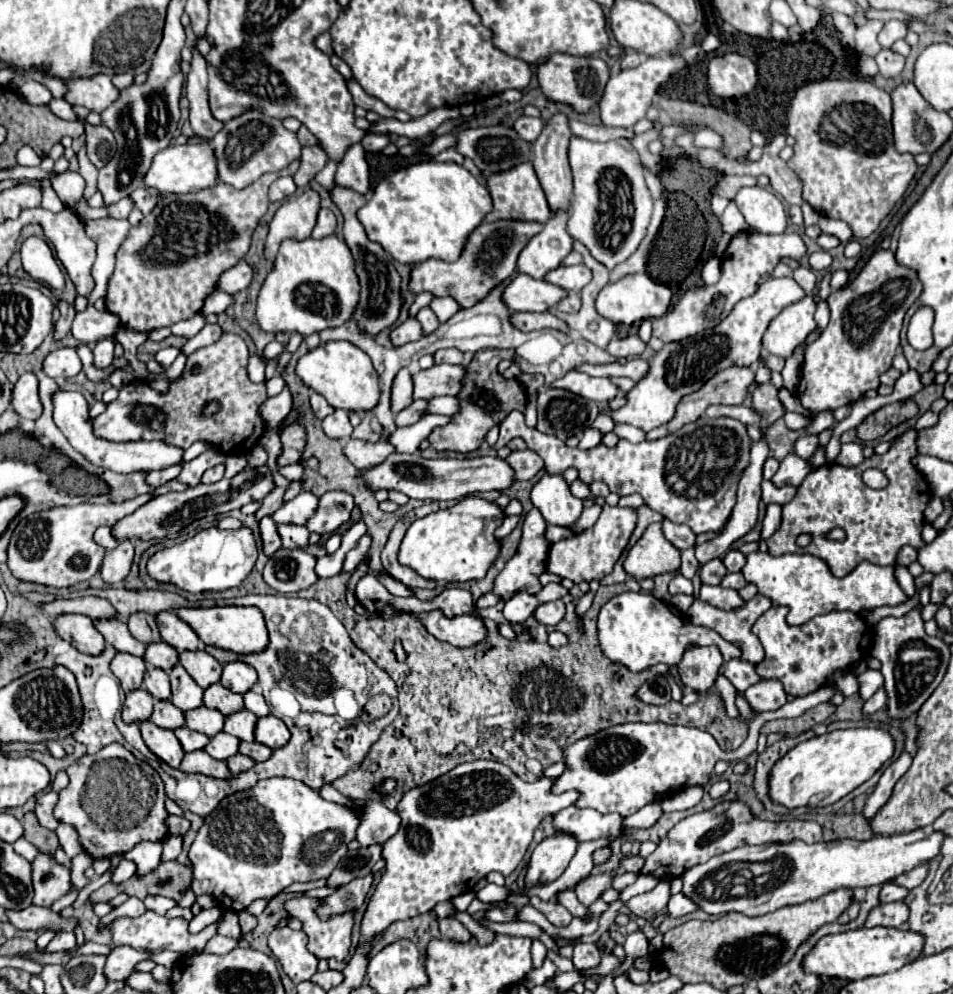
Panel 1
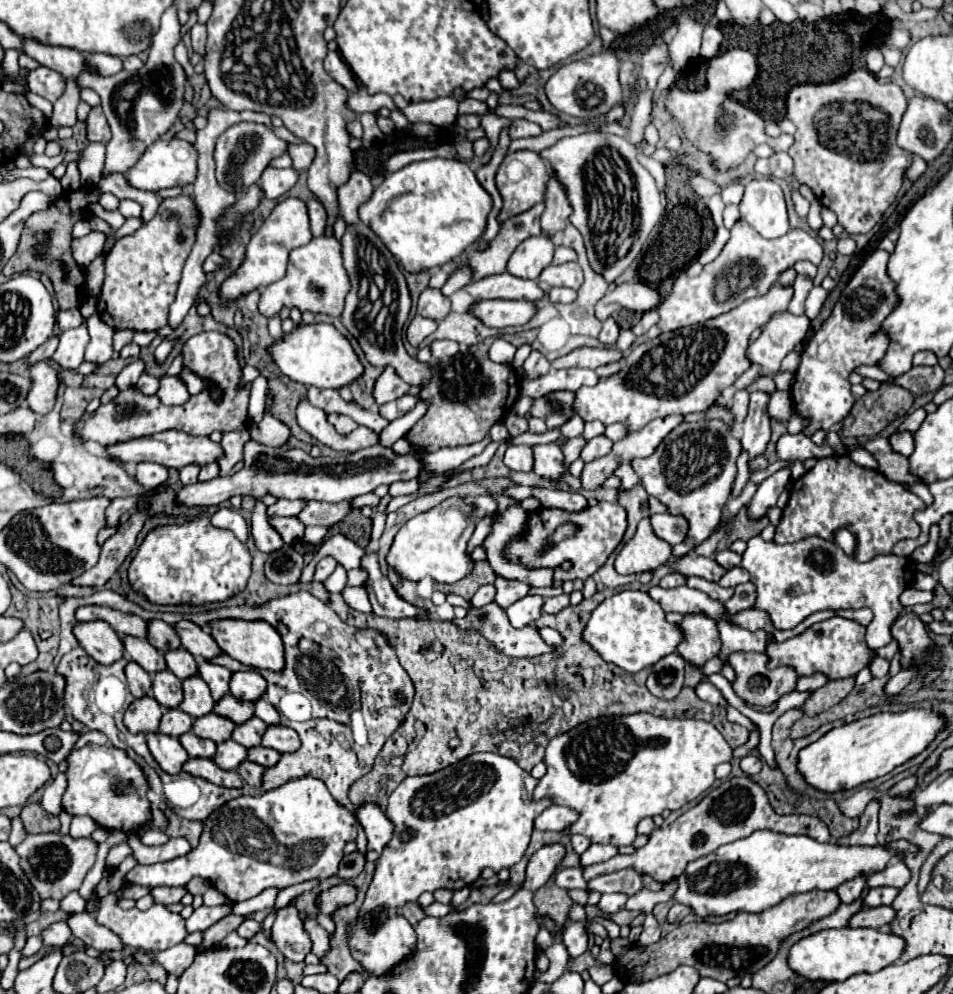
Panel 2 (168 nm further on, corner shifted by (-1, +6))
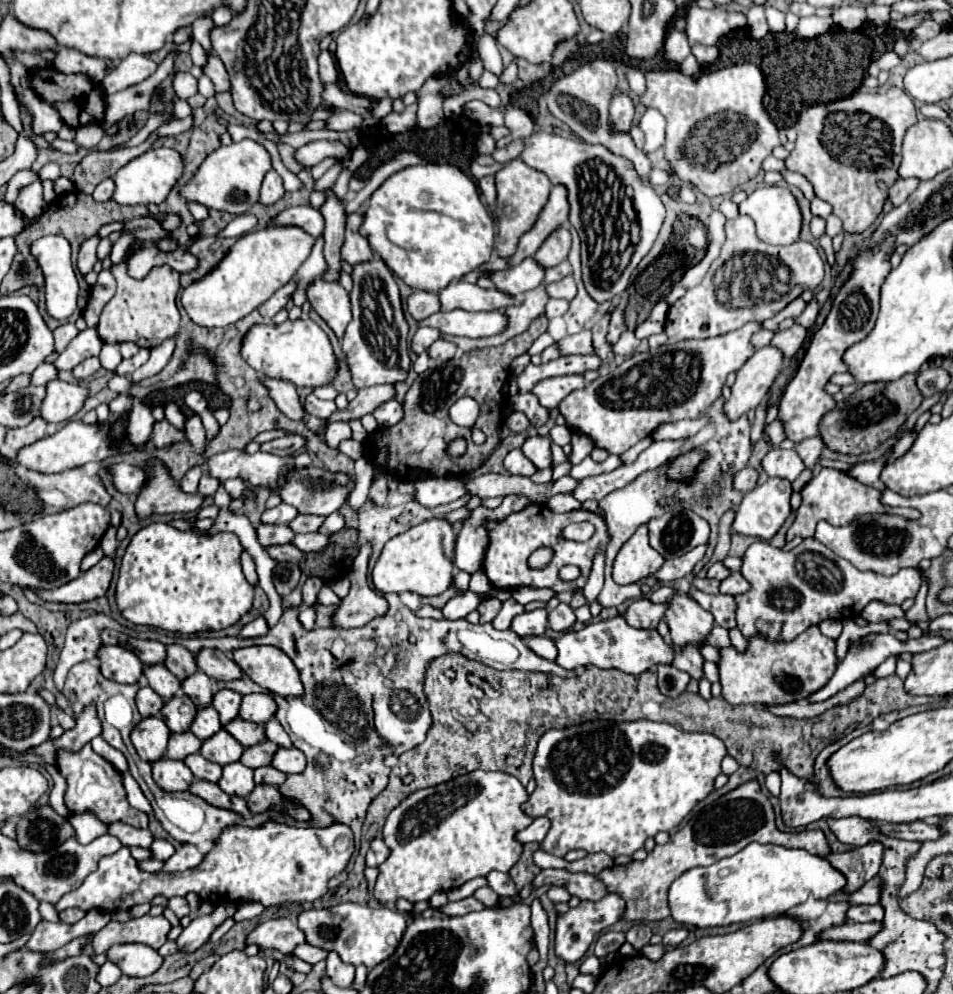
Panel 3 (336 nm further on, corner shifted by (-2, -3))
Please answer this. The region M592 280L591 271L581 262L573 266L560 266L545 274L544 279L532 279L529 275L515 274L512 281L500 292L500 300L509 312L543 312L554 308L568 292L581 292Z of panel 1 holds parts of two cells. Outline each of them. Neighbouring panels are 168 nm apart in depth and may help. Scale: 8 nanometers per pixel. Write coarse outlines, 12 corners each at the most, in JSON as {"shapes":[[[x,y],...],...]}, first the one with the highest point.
{"shapes":[[[581,262],[556,267],[544,280],[567,292],[581,292],[592,274]],[[515,274],[500,292],[509,312],[543,312],[568,292]]]}

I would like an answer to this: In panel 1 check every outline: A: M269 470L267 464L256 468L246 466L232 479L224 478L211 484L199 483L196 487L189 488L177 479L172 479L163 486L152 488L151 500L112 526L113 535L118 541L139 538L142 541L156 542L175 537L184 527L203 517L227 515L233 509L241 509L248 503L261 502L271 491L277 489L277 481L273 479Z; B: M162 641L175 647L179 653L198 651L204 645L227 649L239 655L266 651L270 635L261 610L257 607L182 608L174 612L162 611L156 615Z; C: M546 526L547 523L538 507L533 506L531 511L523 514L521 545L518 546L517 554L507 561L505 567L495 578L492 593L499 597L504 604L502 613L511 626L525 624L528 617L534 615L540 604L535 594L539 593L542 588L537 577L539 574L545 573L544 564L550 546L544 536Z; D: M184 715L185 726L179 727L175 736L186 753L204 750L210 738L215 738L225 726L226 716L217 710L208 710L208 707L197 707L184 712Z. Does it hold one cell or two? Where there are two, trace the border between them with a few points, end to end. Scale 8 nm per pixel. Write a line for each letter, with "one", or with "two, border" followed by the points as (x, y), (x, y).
A: two, border (188, 488), (179, 491), (167, 491), (152, 498)
B: two, border (173, 612), (192, 629), (203, 645)
C: two, border (534, 595), (525, 590), (519, 590), (503, 603)
D: two, border (185, 726), (204, 733), (209, 738)

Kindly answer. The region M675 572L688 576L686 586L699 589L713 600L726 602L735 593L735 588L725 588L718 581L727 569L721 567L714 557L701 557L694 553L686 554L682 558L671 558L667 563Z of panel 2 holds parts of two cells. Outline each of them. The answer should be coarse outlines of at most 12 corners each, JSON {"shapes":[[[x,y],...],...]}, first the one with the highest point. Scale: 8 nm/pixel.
{"shapes":[[[694,553],[671,558],[675,572],[718,582],[727,569]],[[688,576],[686,586],[699,589],[713,600],[726,602],[735,588]]]}

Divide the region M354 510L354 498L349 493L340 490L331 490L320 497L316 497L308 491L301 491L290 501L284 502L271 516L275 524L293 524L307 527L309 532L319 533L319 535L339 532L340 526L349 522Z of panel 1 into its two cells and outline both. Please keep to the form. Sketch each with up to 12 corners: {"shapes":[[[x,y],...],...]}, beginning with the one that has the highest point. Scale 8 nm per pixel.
{"shapes":[[[301,491],[271,516],[275,524],[304,526],[319,499]],[[331,490],[318,497],[304,527],[319,535],[349,522],[354,498]]]}

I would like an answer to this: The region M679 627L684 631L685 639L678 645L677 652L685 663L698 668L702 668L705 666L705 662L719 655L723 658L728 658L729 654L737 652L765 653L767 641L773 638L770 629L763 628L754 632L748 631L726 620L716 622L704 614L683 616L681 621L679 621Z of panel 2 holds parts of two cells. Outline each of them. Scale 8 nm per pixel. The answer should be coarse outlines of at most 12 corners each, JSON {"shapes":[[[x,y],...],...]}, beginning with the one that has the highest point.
{"shapes":[[[704,614],[679,621],[677,652],[702,668],[721,654],[717,622]],[[717,622],[723,658],[737,652],[765,653],[770,629],[748,631]]]}

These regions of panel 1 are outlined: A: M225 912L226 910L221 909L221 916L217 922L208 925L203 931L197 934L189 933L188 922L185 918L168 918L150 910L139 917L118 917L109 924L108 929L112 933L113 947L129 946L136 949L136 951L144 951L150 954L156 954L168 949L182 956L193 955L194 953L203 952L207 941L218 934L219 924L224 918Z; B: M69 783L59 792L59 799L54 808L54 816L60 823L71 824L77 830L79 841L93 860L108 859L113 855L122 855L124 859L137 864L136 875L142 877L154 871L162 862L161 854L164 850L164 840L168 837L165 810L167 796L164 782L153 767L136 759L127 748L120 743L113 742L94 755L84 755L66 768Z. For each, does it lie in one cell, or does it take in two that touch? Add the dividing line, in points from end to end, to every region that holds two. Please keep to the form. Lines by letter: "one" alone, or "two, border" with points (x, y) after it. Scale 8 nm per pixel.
A: one
B: two, border (162, 841), (146, 840), (137, 842), (122, 855)

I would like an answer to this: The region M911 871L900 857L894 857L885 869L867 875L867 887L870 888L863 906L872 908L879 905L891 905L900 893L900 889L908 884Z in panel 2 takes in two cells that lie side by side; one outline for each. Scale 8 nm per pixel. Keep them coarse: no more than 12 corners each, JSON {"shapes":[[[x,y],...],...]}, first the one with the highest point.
{"shapes":[[[900,857],[867,875],[867,887],[908,884],[911,871]],[[896,887],[870,888],[863,906],[891,905],[900,893]]]}

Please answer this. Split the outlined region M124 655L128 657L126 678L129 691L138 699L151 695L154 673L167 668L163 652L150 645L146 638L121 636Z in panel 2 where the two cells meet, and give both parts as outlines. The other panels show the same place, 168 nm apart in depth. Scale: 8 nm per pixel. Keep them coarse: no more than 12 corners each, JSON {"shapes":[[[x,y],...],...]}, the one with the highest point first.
{"shapes":[[[121,636],[124,655],[149,675],[167,668],[146,638]],[[128,659],[127,687],[135,699],[151,695],[153,676]]]}

